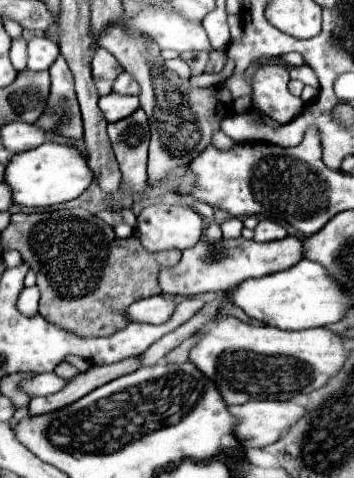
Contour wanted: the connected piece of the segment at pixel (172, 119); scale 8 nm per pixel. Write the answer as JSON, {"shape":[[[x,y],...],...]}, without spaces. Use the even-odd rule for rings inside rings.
{"shape":[[[122,23],[106,27],[98,43],[108,49],[140,83],[140,107],[146,111],[150,121],[150,157],[148,157],[148,181],[152,185],[166,179],[172,171],[188,167],[190,159],[198,157],[206,147],[212,145],[214,131],[220,129],[220,121],[232,113],[232,95],[226,91],[224,83],[212,87],[194,87],[188,79],[178,77],[174,71],[166,69],[162,63],[160,47],[146,37],[126,35]]]}

